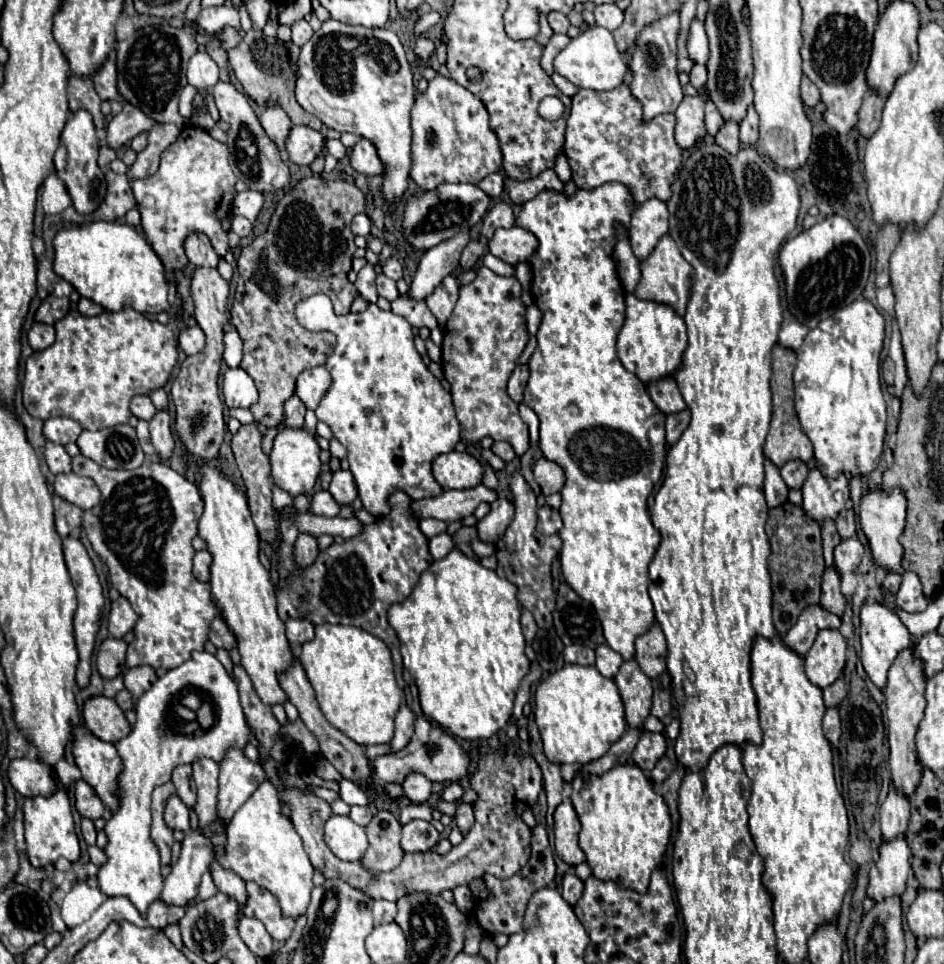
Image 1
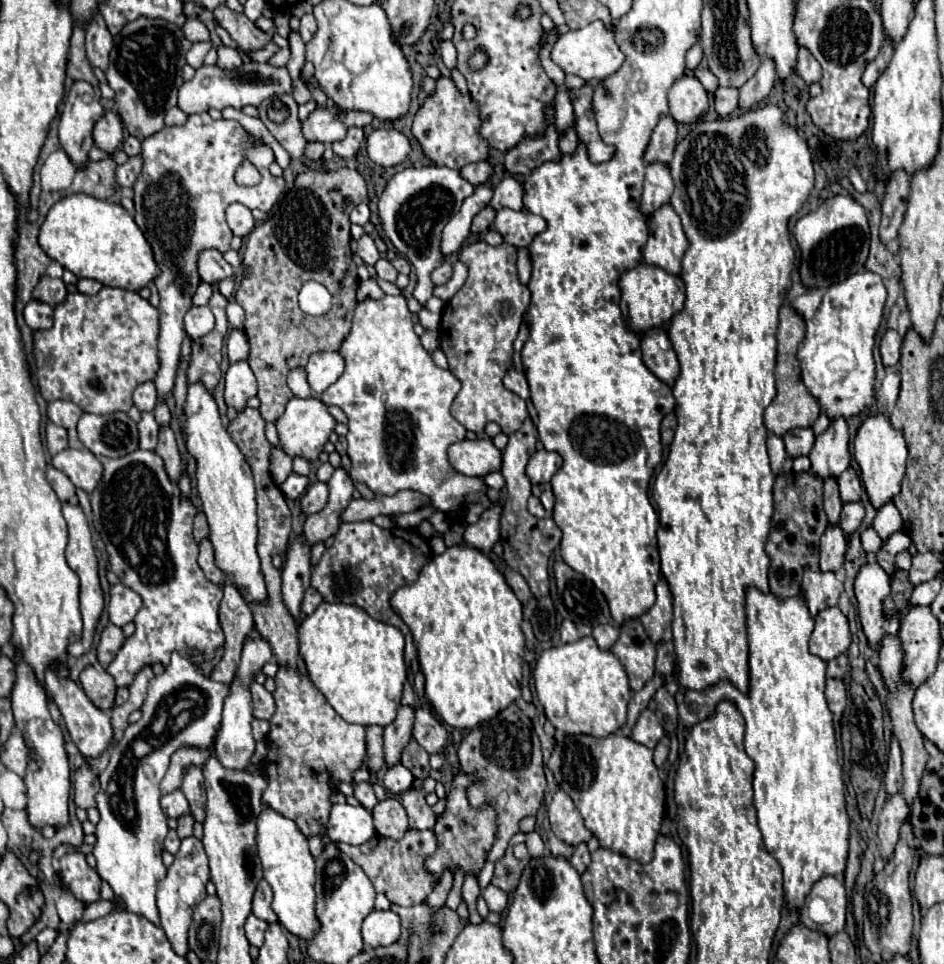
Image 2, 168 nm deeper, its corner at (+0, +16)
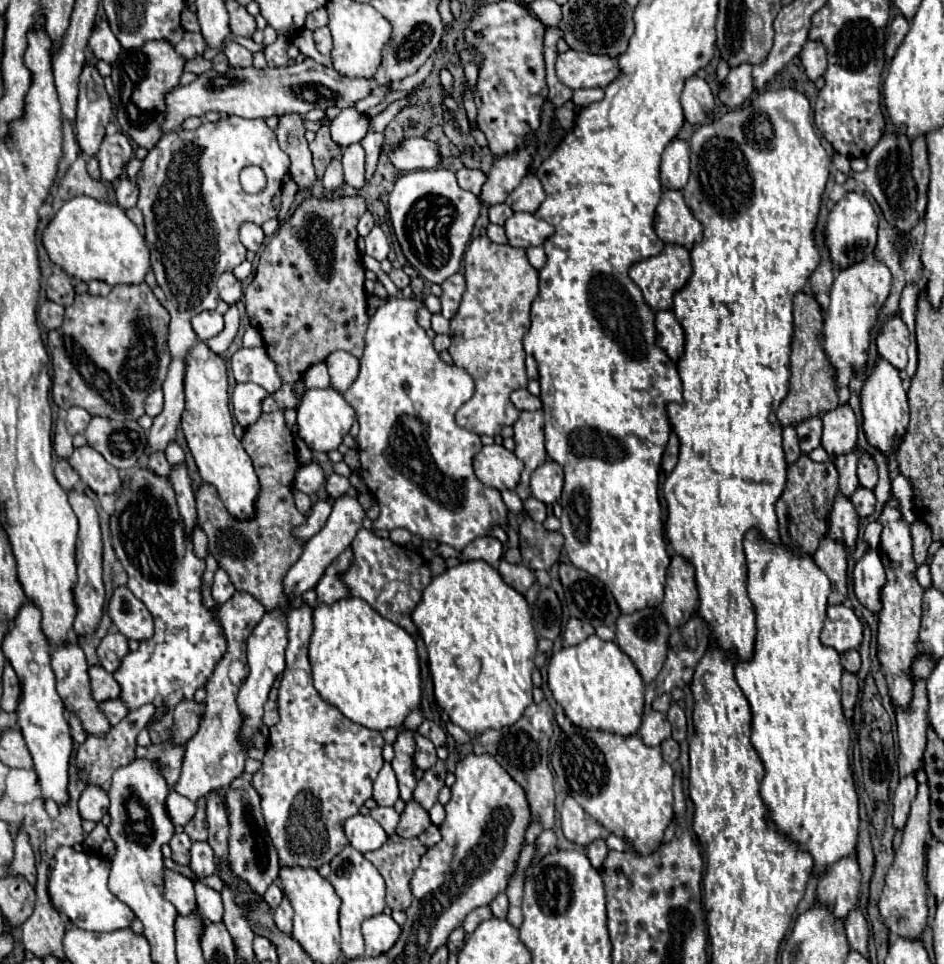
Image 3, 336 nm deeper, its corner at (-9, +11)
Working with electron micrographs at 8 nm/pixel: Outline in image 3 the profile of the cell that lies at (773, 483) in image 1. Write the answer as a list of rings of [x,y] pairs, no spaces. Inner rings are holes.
[[[785,427],[785,429],[783,429],[783,451],[785,451],[785,459],[787,459],[787,463],[797,461],[797,457],[801,455],[795,427]]]

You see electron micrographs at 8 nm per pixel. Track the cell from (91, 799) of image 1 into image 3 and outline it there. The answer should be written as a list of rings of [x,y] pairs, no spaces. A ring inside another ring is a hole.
[[[89,785],[81,793],[81,799],[79,799],[79,815],[81,815],[81,819],[89,819],[89,821],[99,823],[101,817],[107,813],[107,809],[109,809],[109,797],[101,787]]]

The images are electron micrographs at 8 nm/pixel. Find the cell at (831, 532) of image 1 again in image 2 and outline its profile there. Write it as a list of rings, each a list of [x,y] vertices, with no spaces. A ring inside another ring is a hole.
[[[834,478],[824,480],[824,512],[828,516],[830,526],[836,526],[840,522],[840,512],[842,512],[842,502],[838,494],[838,484]]]

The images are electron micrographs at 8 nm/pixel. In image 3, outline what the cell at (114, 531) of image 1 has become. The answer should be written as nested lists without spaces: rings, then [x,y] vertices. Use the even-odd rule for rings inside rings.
[[[139,467],[133,477],[123,485],[117,497],[115,513],[111,515],[111,543],[117,553],[117,559],[123,563],[123,569],[129,575],[127,587],[147,605],[155,621],[155,635],[149,641],[141,641],[135,653],[129,653],[121,667],[113,673],[115,681],[121,687],[119,701],[127,705],[129,711],[139,709],[147,703],[155,705],[155,709],[165,707],[165,713],[155,719],[151,717],[147,723],[149,735],[153,743],[169,741],[173,737],[173,709],[179,701],[191,701],[195,691],[207,683],[217,661],[225,653],[225,635],[219,619],[203,605],[201,601],[201,577],[205,571],[205,561],[197,559],[193,553],[193,543],[185,537],[185,527],[181,515],[177,511],[175,491],[169,479],[157,477],[147,469]]]

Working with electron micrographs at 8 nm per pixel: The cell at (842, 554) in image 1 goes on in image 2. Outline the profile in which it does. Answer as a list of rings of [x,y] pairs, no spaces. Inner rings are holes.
[[[860,502],[856,504],[844,504],[842,506],[842,516],[840,516],[840,528],[844,530],[846,536],[852,536],[858,526],[864,520],[864,506]]]

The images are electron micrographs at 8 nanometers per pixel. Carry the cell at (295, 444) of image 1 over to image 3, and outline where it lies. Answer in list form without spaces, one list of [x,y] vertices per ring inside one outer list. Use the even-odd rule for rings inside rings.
[[[333,387],[309,389],[303,397],[303,401],[297,407],[299,435],[307,443],[307,447],[313,449],[313,451],[333,451],[333,449],[337,449],[355,421],[357,421],[355,409]]]

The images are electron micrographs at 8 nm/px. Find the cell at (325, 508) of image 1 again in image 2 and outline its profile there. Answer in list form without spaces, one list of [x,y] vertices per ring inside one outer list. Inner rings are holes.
[[[314,482],[308,486],[306,494],[302,496],[300,504],[302,504],[302,510],[306,514],[316,514],[320,512],[328,502],[328,484],[324,482]]]

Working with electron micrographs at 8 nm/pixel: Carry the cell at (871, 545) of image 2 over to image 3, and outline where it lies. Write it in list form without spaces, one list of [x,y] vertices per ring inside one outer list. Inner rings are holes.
[[[871,521],[863,533],[863,541],[871,547],[871,549],[879,549],[881,543],[881,523],[879,521]]]

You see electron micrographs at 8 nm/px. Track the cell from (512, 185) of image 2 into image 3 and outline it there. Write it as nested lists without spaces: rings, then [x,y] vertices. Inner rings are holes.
[[[529,173],[523,177],[521,185],[517,189],[513,189],[507,197],[507,205],[513,211],[527,211],[527,213],[535,213],[539,209],[539,205],[543,203],[543,199],[547,197],[541,181],[537,179],[535,173]]]

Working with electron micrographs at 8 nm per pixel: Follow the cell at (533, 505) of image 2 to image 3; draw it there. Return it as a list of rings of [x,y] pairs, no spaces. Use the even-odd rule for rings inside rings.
[[[527,497],[527,499],[523,501],[523,505],[525,505],[525,513],[527,513],[533,521],[539,521],[539,523],[545,521],[547,507],[545,507],[541,501],[537,501],[535,497]]]

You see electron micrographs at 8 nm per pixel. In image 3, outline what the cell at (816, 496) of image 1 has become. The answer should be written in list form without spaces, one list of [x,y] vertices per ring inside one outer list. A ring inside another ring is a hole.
[[[849,403],[821,413],[823,419],[823,447],[829,455],[849,453],[857,445],[857,419]]]

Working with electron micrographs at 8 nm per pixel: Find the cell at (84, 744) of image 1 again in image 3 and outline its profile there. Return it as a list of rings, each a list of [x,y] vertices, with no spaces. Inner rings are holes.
[[[63,643],[61,647],[57,647],[51,655],[51,665],[53,671],[57,675],[57,693],[61,695],[63,703],[67,709],[71,709],[73,713],[77,713],[77,717],[83,723],[83,729],[87,733],[93,733],[97,737],[103,737],[109,731],[109,723],[105,721],[105,717],[101,717],[101,711],[97,709],[97,701],[93,701],[91,697],[91,685],[89,685],[89,675],[87,675],[87,661],[85,661],[85,653],[77,643]]]

